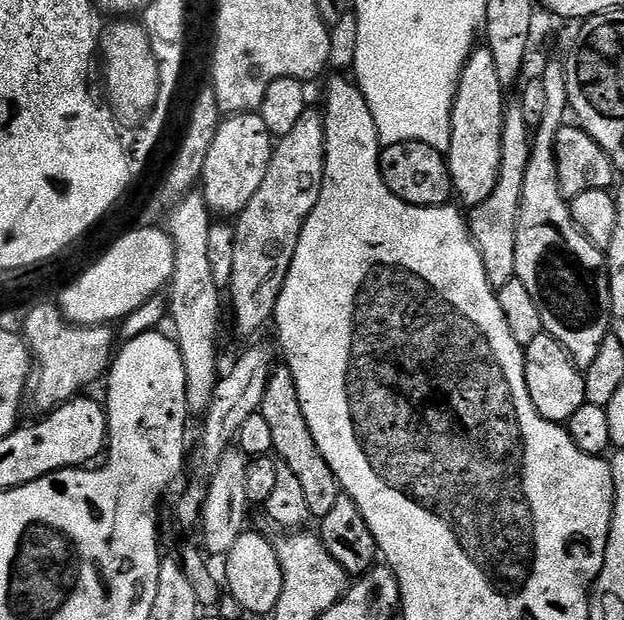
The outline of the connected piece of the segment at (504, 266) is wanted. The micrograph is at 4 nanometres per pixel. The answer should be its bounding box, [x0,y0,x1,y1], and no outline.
[469,101,533,288]

